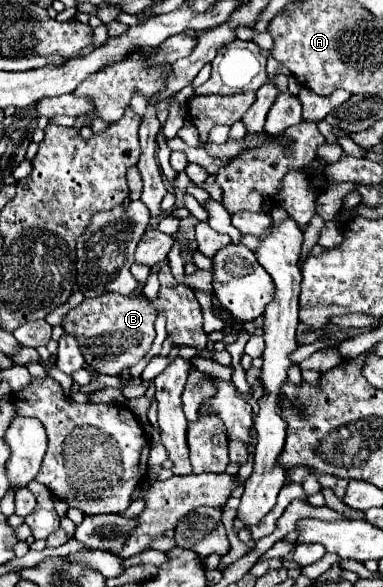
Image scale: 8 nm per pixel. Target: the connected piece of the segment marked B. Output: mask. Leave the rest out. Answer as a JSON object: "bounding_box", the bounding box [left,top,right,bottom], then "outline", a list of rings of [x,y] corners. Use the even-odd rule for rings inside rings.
{"bounding_box":[62,293,156,375],"outline":[[[102,293],[100,297],[84,299],[80,305],[72,307],[62,319],[62,329],[78,341],[80,351],[92,369],[102,375],[118,375],[148,355],[156,339],[154,321],[156,309],[144,295]]]}

